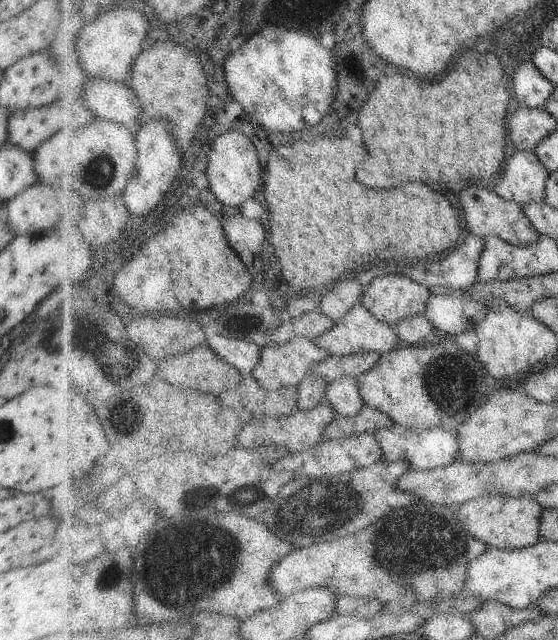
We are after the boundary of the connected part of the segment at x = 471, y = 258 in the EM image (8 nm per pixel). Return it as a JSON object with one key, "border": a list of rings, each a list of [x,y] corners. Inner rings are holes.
{"border":[[[471,233],[460,244],[458,251],[452,253],[452,257],[433,265],[427,273],[428,285],[442,285],[450,292],[468,294],[472,285],[479,286],[479,270],[486,247],[486,237]]]}

